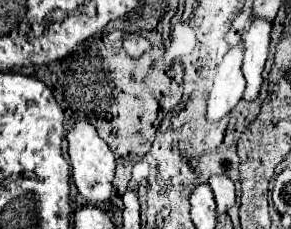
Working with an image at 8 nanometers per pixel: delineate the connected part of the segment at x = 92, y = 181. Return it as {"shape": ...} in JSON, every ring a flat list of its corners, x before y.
{"shape":[[89,121,77,123,67,133,67,141,69,141,69,159,71,159,71,167,73,167,73,181,75,181,79,195,83,195,83,199,89,201,91,205,109,201,109,197,113,193,111,181,113,181,113,169,115,169,115,157,113,157,113,151,109,149,109,145,97,135,95,127]]}

